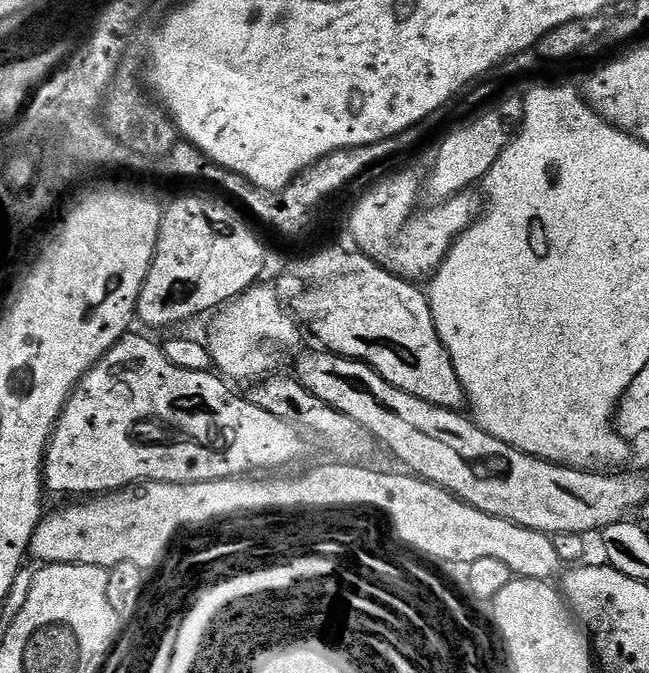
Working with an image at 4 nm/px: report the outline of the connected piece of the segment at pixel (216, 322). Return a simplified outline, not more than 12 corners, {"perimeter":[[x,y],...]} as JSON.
{"perimeter":[[253,284],[211,317],[215,371],[255,382],[279,369],[301,325]]}

